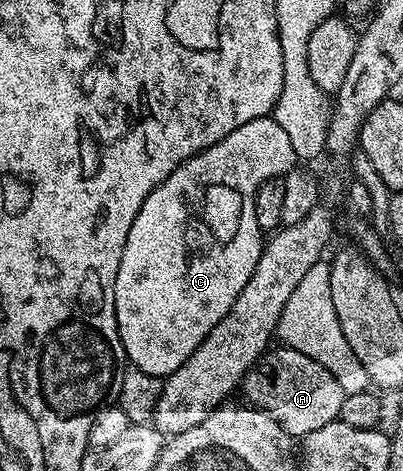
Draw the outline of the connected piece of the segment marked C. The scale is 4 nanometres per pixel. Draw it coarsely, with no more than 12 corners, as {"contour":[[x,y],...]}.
{"contour":[[271,117],[143,201],[115,273],[125,358],[166,377],[259,265]]}

